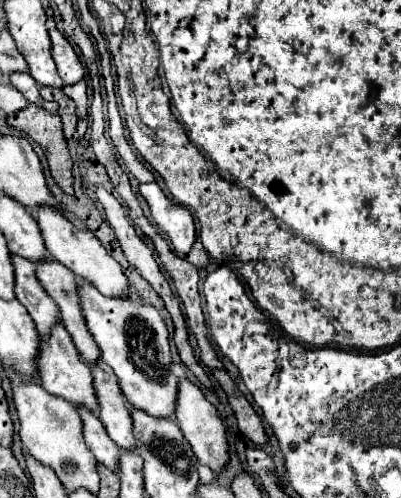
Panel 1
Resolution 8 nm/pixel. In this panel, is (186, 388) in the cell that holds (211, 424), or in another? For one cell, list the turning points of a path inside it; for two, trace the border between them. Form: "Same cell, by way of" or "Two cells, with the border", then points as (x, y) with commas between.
Same cell, by way of (192, 409)

